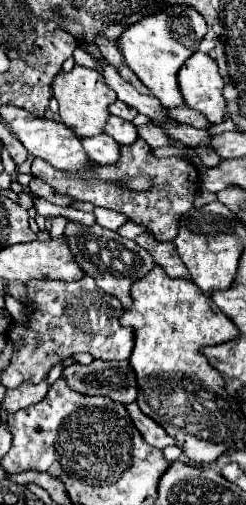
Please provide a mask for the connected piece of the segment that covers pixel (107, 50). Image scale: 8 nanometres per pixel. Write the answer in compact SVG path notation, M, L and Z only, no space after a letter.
M101 36L101 38L97 38L97 46L99 46L99 52L103 54L103 58L105 58L105 62L107 62L109 66L119 68L119 66L125 64L125 62L123 62L123 56L121 56L121 50L117 48L115 42L111 42L111 40L107 40L105 36Z

